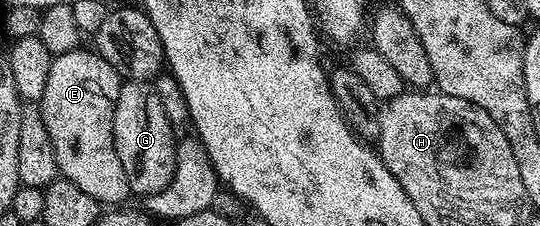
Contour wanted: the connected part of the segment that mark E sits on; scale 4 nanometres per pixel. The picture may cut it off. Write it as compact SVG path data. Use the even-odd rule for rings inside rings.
M76 50L52 59L49 83L45 86L45 94L41 101L45 126L49 130L49 138L53 138L53 150L57 154L57 166L62 179L85 190L85 194L89 194L89 198L96 200L100 206L119 206L126 196L132 195L129 178L125 178L125 166L121 166L121 158L117 158L113 134L115 103L119 97L121 77L98 52L83 51Z

